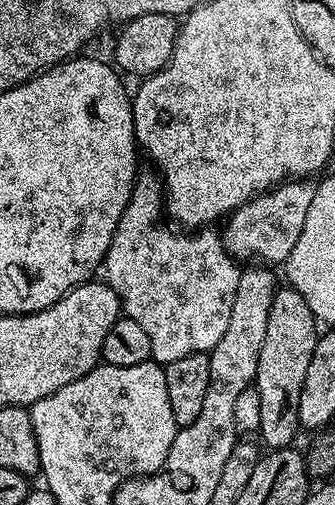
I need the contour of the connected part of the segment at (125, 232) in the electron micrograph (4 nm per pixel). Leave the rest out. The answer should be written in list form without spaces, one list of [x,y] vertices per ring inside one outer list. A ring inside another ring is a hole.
[[[140,170],[135,176],[135,184],[131,190],[131,200],[125,209],[125,213],[121,217],[121,221],[117,225],[117,229],[113,233],[113,241],[107,250],[107,258],[103,260],[102,270],[107,271],[105,281],[117,293],[119,298],[119,306],[122,314],[128,319],[137,321],[137,325],[145,328],[145,334],[149,337],[149,345],[151,346],[151,359],[160,365],[166,365],[177,361],[177,357],[189,357],[193,353],[209,353],[217,345],[217,341],[221,341],[221,337],[225,337],[225,328],[229,326],[229,313],[233,313],[233,297],[237,297],[237,281],[241,274],[241,267],[236,260],[232,259],[231,254],[227,252],[227,247],[223,244],[223,236],[215,229],[195,229],[190,233],[184,233],[182,230],[170,231],[167,227],[159,224],[159,218],[165,215],[165,188],[161,182],[160,176],[154,170]],[[163,263],[187,263],[183,267],[183,272],[176,277],[172,283],[167,283],[163,287]]]

